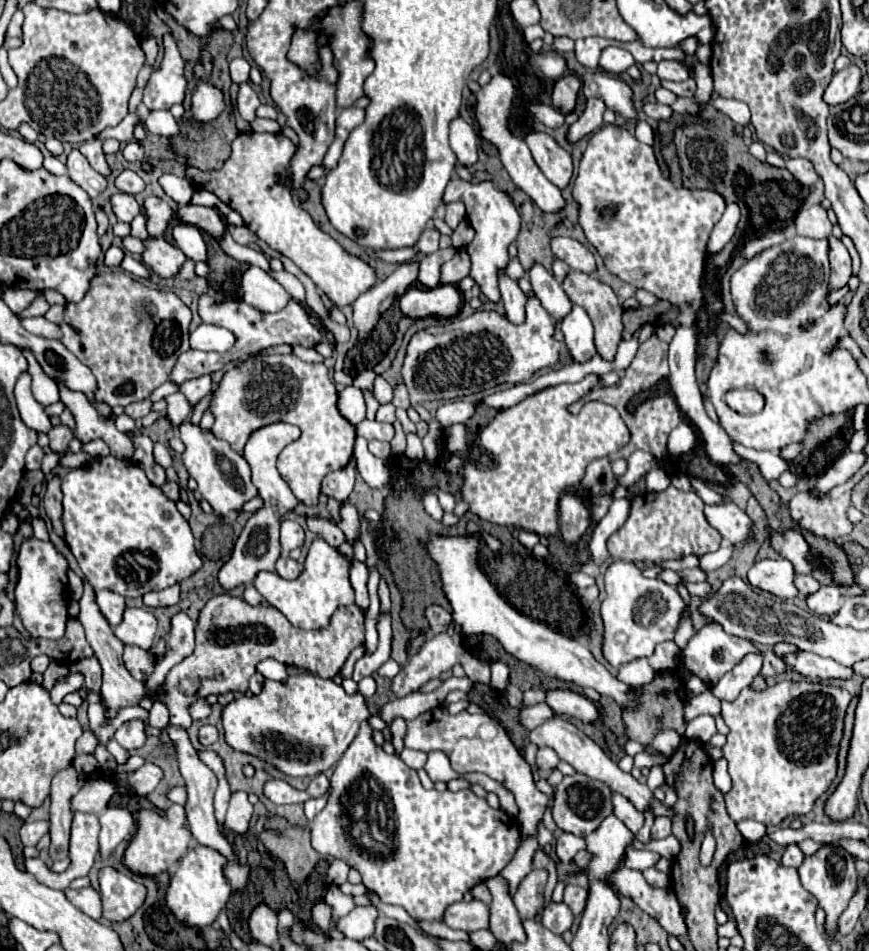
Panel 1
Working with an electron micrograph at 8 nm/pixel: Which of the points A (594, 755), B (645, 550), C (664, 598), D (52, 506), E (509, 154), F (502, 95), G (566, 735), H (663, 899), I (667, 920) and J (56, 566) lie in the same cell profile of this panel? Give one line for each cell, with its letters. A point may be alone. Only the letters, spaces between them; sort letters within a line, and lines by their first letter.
A G
B
C
D
E F
H I
J

